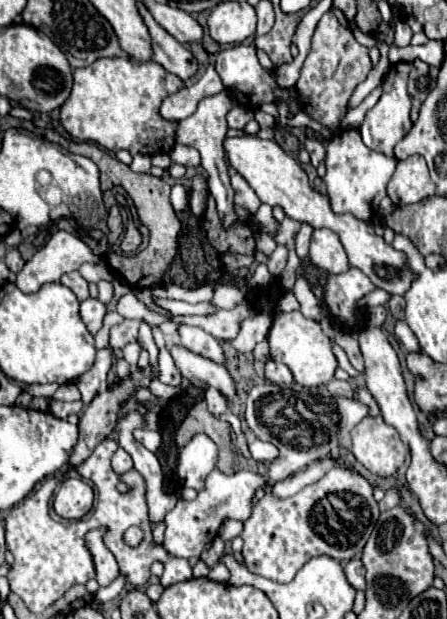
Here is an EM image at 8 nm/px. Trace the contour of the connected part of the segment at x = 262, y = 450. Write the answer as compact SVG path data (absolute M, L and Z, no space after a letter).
M257 437L249 441L249 451L251 451L251 457L261 463L271 463L279 455L279 449L273 443L261 441Z

